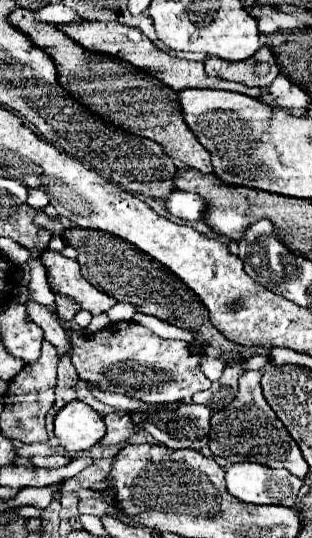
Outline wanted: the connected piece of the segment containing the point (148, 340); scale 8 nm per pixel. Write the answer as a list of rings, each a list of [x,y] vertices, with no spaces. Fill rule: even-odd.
[[[118,322],[92,334],[72,336],[72,364],[80,380],[104,392],[118,392],[146,404],[188,402],[196,392],[208,390],[210,380],[200,370],[202,354],[190,352],[186,342],[160,340],[148,328],[134,322]]]

